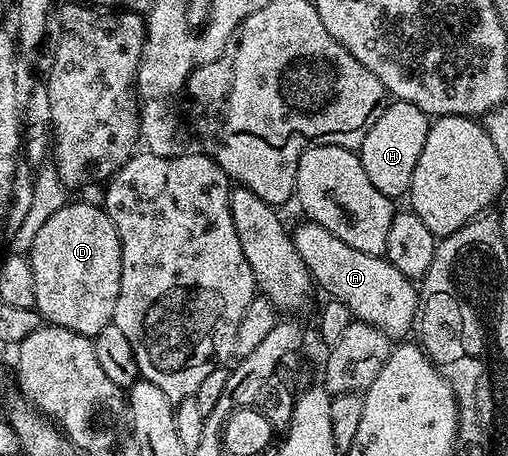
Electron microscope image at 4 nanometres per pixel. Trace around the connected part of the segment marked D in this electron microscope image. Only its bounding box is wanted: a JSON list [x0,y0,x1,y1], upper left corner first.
[27,202,121,338]

